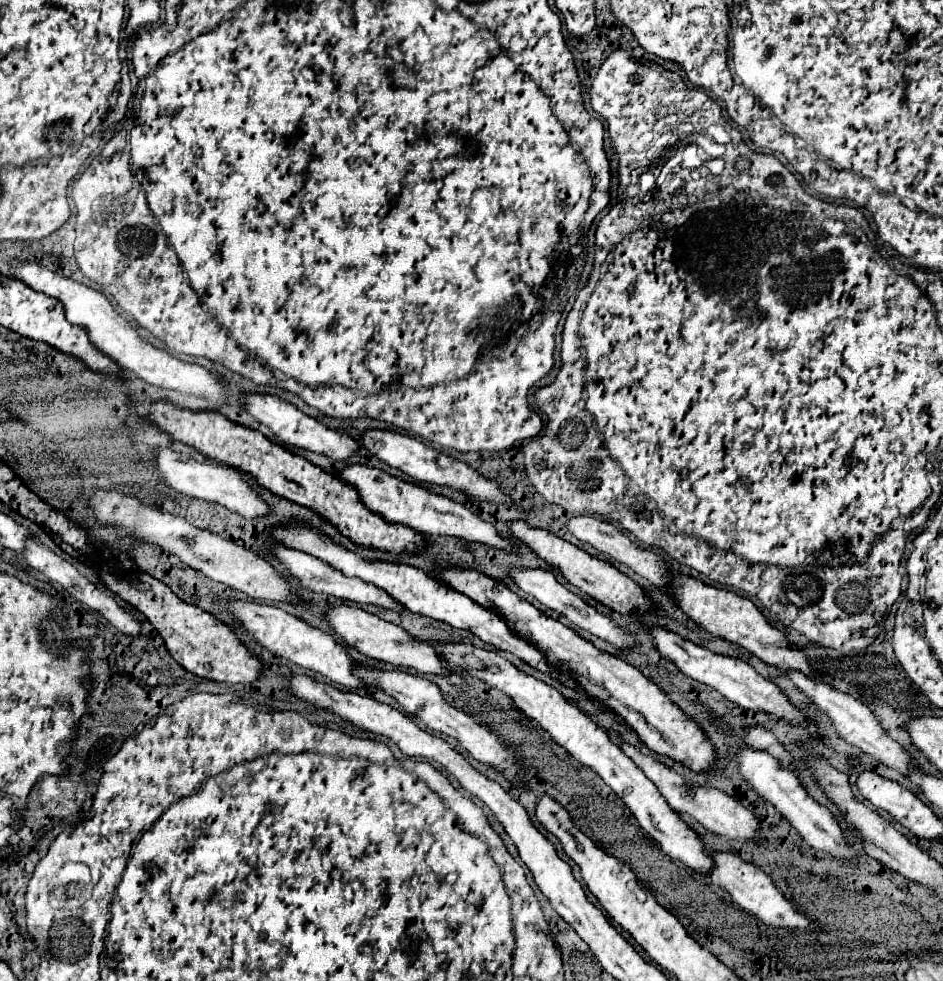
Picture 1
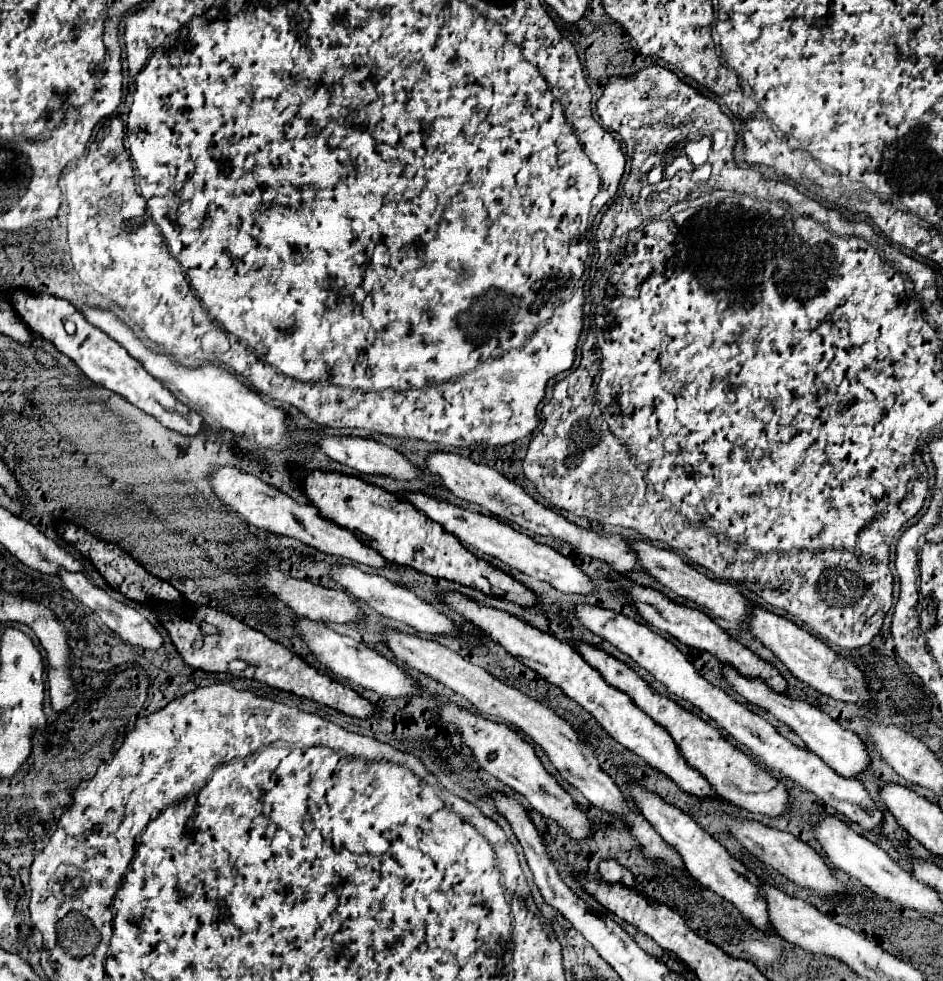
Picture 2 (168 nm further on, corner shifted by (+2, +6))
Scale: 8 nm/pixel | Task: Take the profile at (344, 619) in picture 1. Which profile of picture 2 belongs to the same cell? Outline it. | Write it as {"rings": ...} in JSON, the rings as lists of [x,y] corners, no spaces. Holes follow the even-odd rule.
{"rings":[[[385,631],[385,637],[387,637],[387,645],[393,651],[393,655],[399,661],[403,661],[407,667],[417,669],[417,671],[437,679],[439,683],[451,687],[455,693],[461,693],[481,713],[501,715],[501,719],[513,723],[517,729],[521,729],[525,735],[529,735],[547,753],[549,761],[561,773],[561,777],[569,785],[579,789],[583,793],[583,797],[593,807],[597,807],[597,809],[601,809],[601,811],[605,811],[605,813],[625,821],[625,825],[631,829],[633,837],[639,843],[639,849],[641,849],[641,853],[643,853],[643,857],[647,861],[667,861],[671,867],[679,869],[681,873],[687,873],[685,863],[683,863],[679,851],[673,845],[669,845],[667,841],[663,841],[661,835],[653,829],[653,825],[641,813],[633,813],[631,811],[631,807],[627,805],[627,799],[623,797],[623,793],[619,791],[615,781],[599,767],[599,761],[597,761],[593,749],[579,739],[577,731],[565,719],[555,715],[543,703],[527,697],[525,693],[521,693],[519,689],[515,689],[511,685],[501,683],[499,679],[489,675],[485,669],[473,665],[471,661],[463,659],[455,651],[451,651],[451,649],[447,649],[447,647],[435,643],[435,641],[411,637],[411,635],[405,635],[405,633],[399,633],[399,631]]]}

